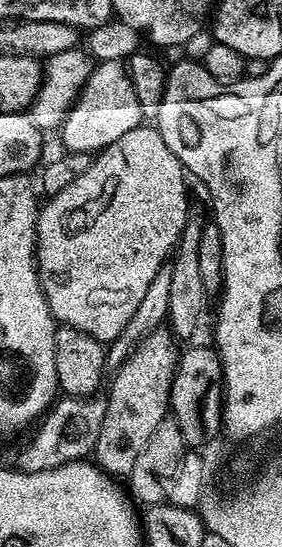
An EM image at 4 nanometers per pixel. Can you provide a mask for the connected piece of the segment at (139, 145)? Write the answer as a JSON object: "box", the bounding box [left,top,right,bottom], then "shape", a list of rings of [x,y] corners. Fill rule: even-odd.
{"box":[37,124,191,344],"shape":[[[143,124],[97,151],[83,174],[41,203],[37,224],[38,279],[55,323],[88,332],[103,344],[118,338],[128,320],[132,320],[132,312],[136,312],[148,284],[168,262],[182,238],[191,209],[186,199],[186,181],[186,171],[172,148],[164,144],[157,125]]]}

